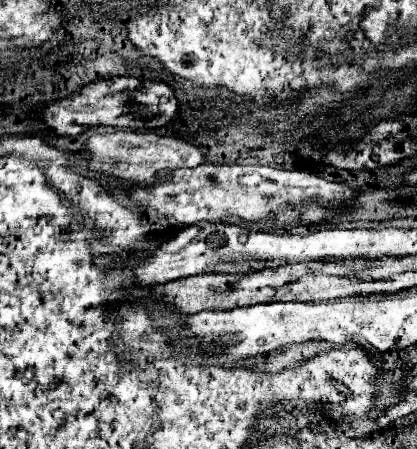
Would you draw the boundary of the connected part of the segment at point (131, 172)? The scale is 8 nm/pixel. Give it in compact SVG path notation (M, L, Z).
M112 132L112 134L94 134L86 140L88 148L88 166L90 170L98 170L104 174L112 174L118 178L126 178L130 182L140 184L152 184L152 180L158 180L160 172L166 170L166 176L172 176L178 168L196 168L204 164L204 154L198 146L192 142L186 142L182 138L168 138L158 136L154 132Z

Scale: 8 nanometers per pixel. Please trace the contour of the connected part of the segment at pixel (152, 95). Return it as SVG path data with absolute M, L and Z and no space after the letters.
M112 76L88 84L80 94L50 104L42 118L48 128L62 136L76 136L90 126L114 126L122 130L156 130L178 118L178 98L162 80L136 80L132 76Z

